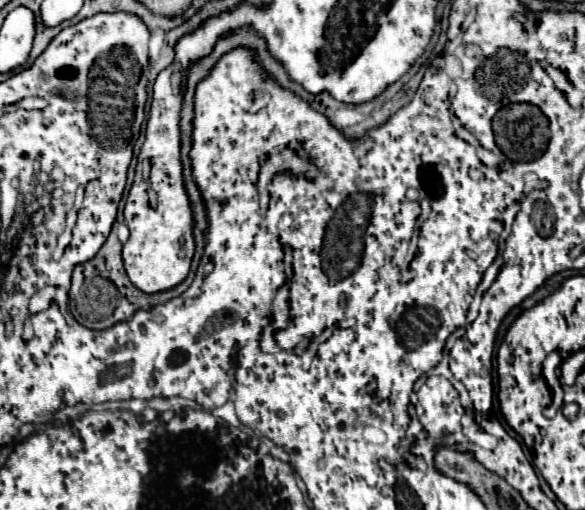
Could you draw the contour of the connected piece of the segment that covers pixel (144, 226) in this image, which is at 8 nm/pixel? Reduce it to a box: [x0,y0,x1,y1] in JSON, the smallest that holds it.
[123,71,195,293]

